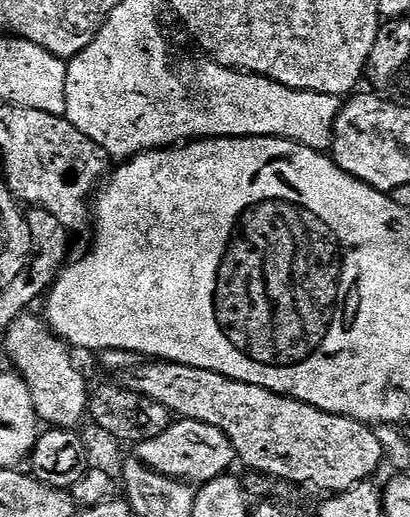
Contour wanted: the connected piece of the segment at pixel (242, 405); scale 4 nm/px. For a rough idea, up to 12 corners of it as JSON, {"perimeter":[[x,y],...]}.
{"perimeter":[[209,369],[117,383],[229,437],[272,480],[338,493],[385,463],[368,424]]}

